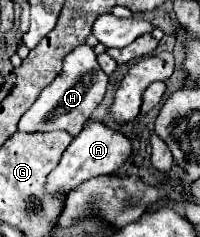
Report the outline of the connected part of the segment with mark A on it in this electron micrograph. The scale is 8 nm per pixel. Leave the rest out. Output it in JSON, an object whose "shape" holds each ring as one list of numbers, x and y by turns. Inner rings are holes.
{"shape":[[88,122,82,128,82,132,78,136,74,136,74,140,70,142,70,146,62,154,56,170,52,170,52,174,48,174,46,190,48,190,48,194,64,194,66,196,68,192,76,190,86,180,110,174,116,168,120,168,128,160,130,152,132,152,130,140,124,134,120,134,118,130,106,128,100,122]]}

